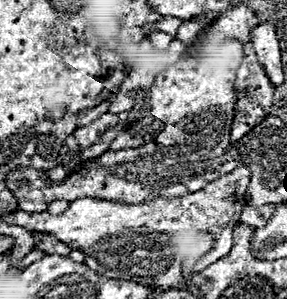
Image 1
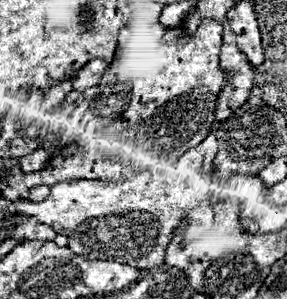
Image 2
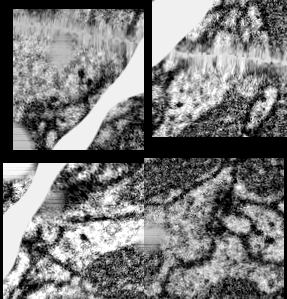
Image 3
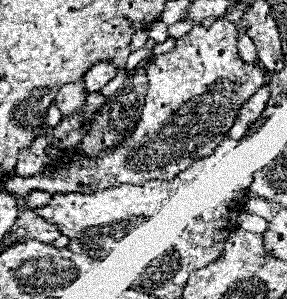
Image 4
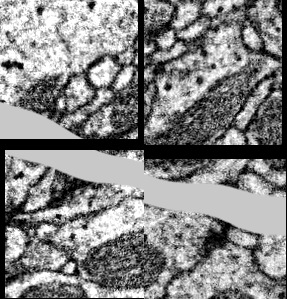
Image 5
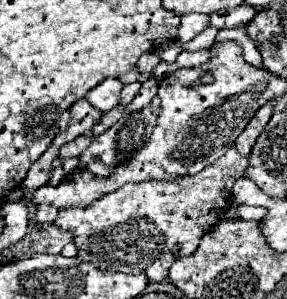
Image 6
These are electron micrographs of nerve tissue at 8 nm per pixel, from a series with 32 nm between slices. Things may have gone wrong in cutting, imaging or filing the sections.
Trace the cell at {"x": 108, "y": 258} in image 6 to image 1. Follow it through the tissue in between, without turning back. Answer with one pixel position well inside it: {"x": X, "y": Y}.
{"x": 147, "y": 243}

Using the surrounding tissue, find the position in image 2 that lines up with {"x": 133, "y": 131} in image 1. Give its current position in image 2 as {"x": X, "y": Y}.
{"x": 98, "y": 109}

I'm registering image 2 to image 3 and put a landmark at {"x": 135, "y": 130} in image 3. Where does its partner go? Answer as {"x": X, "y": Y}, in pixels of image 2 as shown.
{"x": 103, "y": 95}

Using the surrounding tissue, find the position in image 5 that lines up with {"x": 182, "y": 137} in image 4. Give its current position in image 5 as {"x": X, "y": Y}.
{"x": 187, "y": 135}

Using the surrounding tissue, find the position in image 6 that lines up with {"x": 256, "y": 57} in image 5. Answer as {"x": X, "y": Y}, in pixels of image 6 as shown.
{"x": 258, "y": 79}

